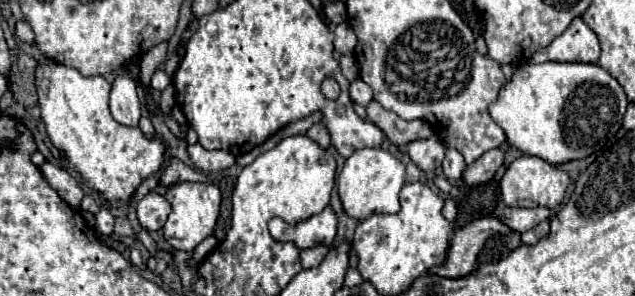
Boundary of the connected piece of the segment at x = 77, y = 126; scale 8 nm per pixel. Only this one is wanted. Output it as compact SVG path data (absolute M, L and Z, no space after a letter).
M40 59L36 89L50 141L66 155L68 165L82 175L84 183L92 191L104 195L110 205L126 205L140 183L160 171L166 151L164 139L156 135L148 139L140 127L128 127L114 121L108 109L110 83L104 77L84 77L72 67Z

